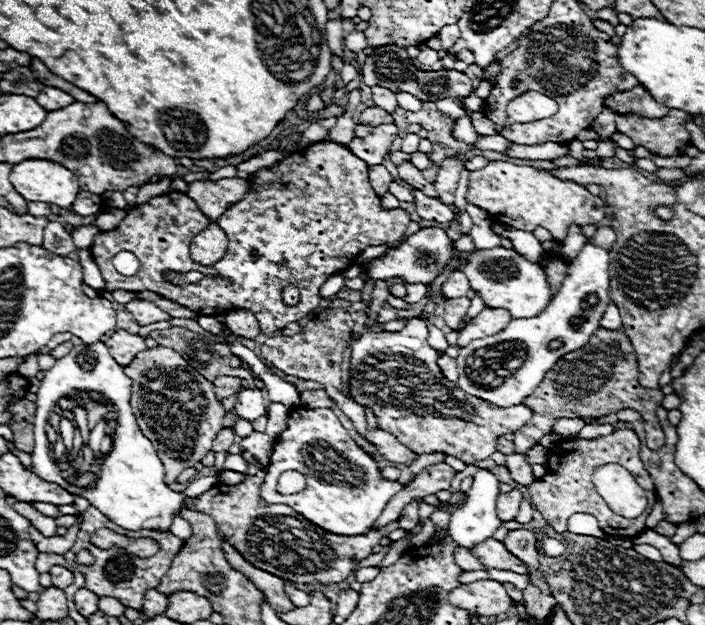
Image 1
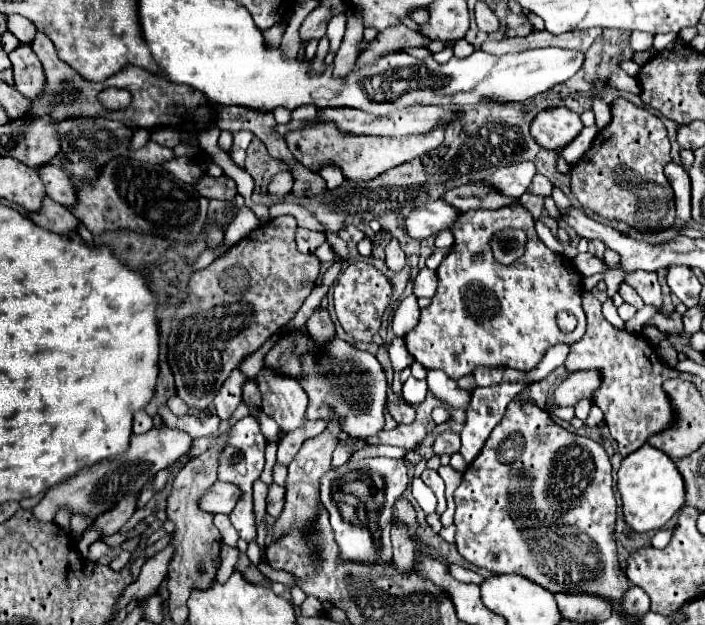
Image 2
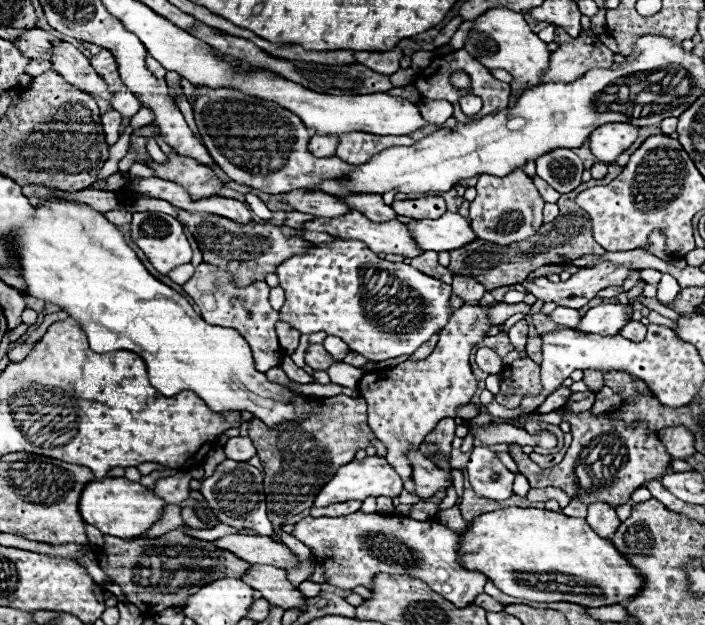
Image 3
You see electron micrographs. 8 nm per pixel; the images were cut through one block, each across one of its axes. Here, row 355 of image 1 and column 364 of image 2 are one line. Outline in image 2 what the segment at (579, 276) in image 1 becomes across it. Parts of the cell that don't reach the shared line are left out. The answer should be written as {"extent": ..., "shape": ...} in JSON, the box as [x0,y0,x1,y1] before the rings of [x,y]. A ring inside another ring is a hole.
{"extent":[320,458,408,564],"shape":[[[364,458],[332,468],[320,482],[320,498],[330,514],[338,556],[354,564],[390,564],[390,514],[394,500],[408,488],[408,468],[404,460]]]}

